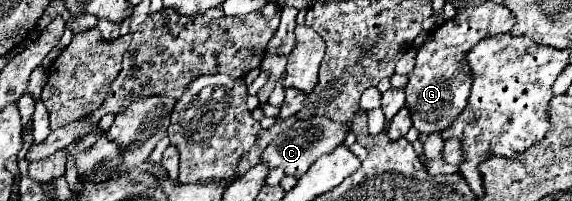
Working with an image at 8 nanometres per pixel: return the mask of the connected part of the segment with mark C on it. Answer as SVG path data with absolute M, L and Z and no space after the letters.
M310 117L310 119L298 119L290 129L282 131L262 153L262 161L266 161L270 165L266 183L268 185L278 185L282 177L286 175L294 175L294 177L302 177L302 173L306 173L306 169L320 157L326 153L332 153L338 145L344 143L346 135L348 135L350 127L348 123L340 123L340 121L332 121L328 117Z

